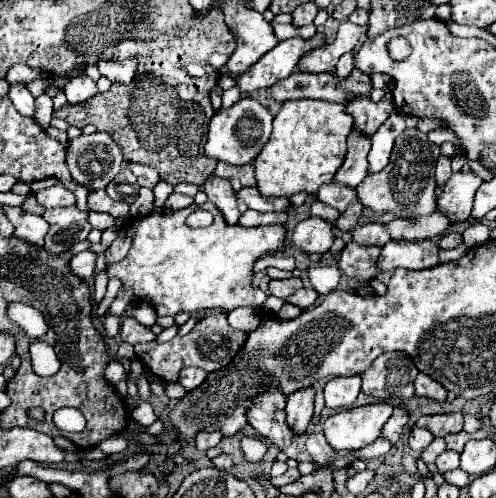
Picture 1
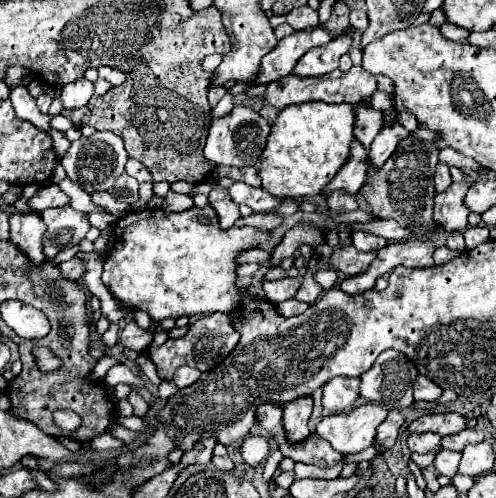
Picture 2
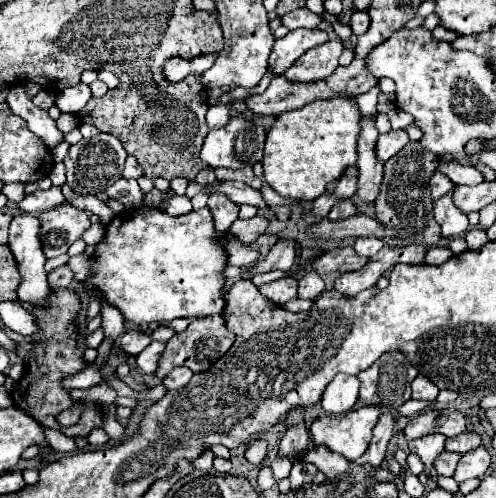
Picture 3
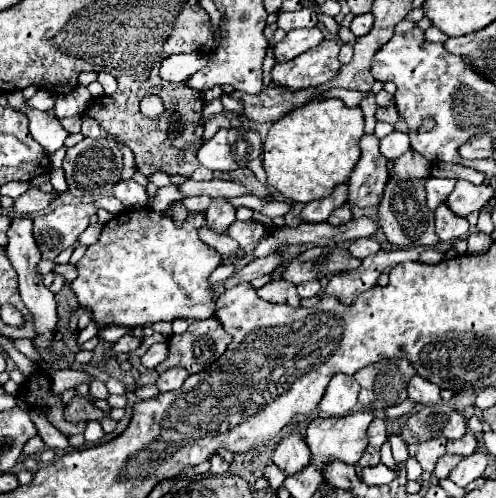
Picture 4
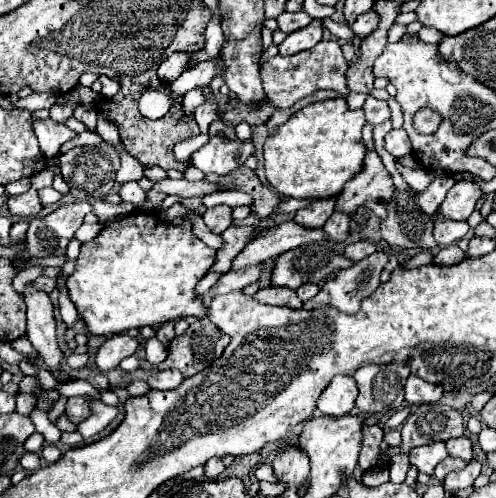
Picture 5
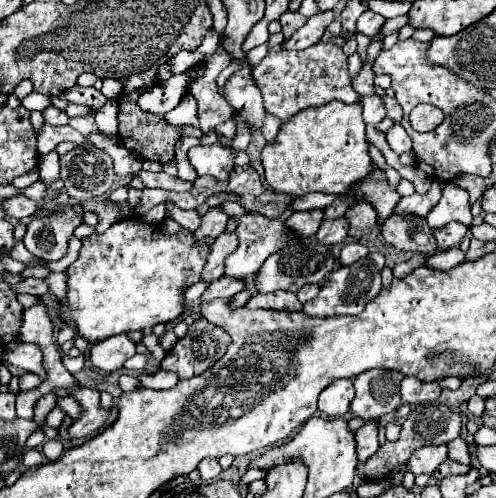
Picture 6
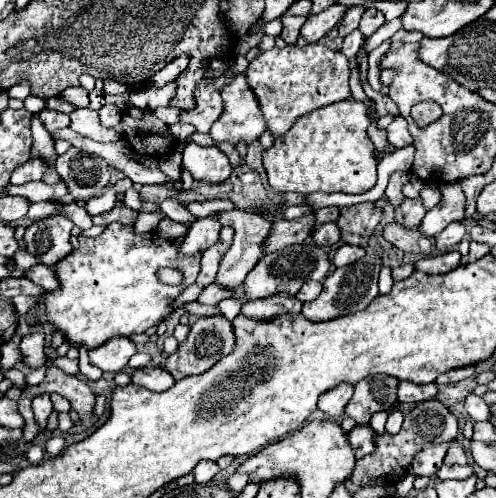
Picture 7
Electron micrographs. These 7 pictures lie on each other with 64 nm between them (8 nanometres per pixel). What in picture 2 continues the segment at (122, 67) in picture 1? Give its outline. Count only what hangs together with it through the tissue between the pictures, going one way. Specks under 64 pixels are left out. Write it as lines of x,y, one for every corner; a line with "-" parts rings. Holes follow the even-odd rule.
98,66
98,74
100,78
108,80
112,86
120,86
126,82
126,72
118,70
118,68
110,68
110,66

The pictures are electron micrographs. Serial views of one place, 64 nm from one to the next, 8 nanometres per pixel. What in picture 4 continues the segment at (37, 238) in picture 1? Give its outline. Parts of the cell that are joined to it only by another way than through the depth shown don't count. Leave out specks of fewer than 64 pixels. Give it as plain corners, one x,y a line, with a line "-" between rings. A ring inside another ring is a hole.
22,216
22,218
14,218
12,220
10,230
8,230
8,246
6,246
6,252
8,252
8,258
10,258
12,266
14,266
14,270
18,272
20,298
22,298
22,302
26,304
26,308
32,312
32,316
36,320
38,338
34,342
40,348
48,348
50,346
50,340
54,338
54,328
56,328
58,316
56,316
56,300
54,300
54,294
44,286
44,282
42,282
44,278
38,272
38,264
40,264
42,256
40,256
40,250
36,246
36,240
32,236
32,218

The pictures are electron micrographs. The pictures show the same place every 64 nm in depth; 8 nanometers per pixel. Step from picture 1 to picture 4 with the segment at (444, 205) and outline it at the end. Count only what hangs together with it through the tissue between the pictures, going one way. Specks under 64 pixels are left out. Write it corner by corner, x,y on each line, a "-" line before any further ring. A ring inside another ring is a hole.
442,202
436,208
436,234
442,242
456,242
460,238
466,238
468,234
468,220
456,216
446,202

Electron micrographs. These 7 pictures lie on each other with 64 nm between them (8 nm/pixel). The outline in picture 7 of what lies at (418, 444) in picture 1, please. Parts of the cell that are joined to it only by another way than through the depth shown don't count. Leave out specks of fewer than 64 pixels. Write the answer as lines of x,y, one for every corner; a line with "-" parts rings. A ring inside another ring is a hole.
436,444
436,446
422,448
414,456
414,460
410,464
410,472
414,476
434,476
436,470
442,466
446,450
448,450
448,444

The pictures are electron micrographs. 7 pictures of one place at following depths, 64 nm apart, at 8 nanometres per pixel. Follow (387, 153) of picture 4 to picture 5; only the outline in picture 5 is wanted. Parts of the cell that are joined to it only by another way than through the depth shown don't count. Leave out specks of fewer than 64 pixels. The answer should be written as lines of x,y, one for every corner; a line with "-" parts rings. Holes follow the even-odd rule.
390,130
384,138
384,148
386,152
390,152
394,158
402,158
408,152
412,152
410,148
410,140
406,136
404,130

